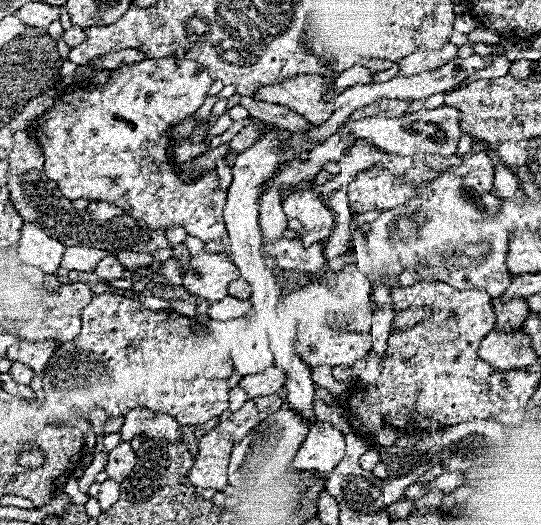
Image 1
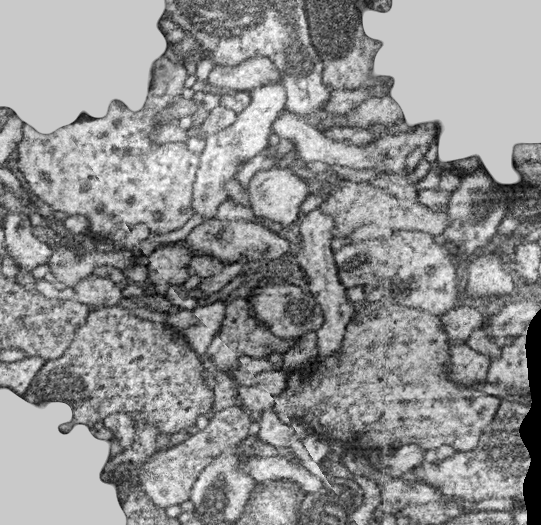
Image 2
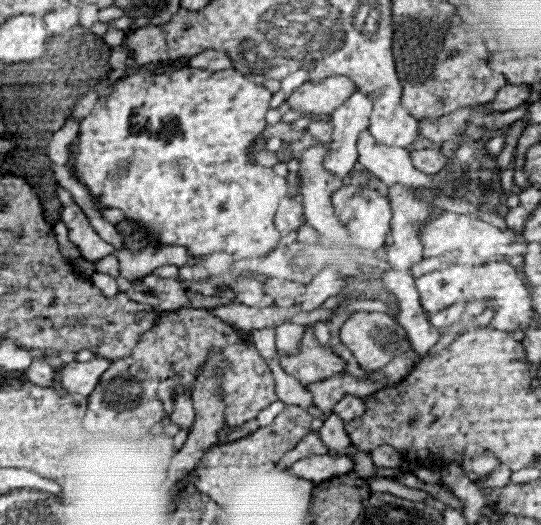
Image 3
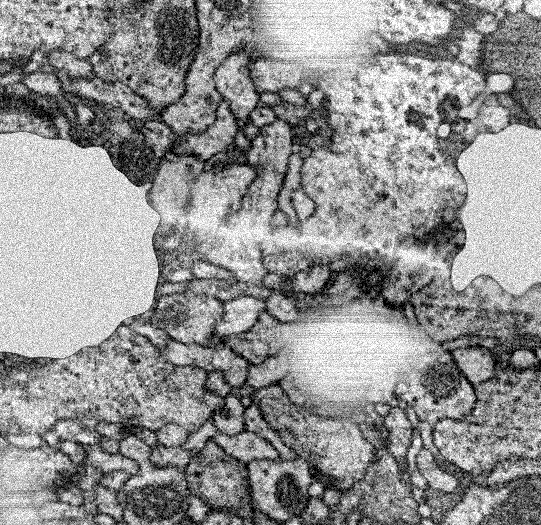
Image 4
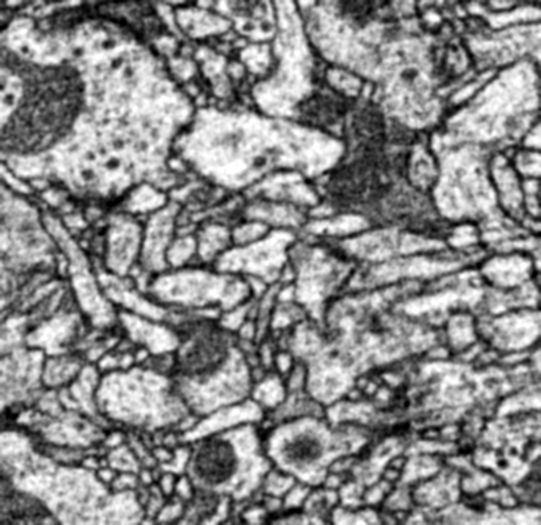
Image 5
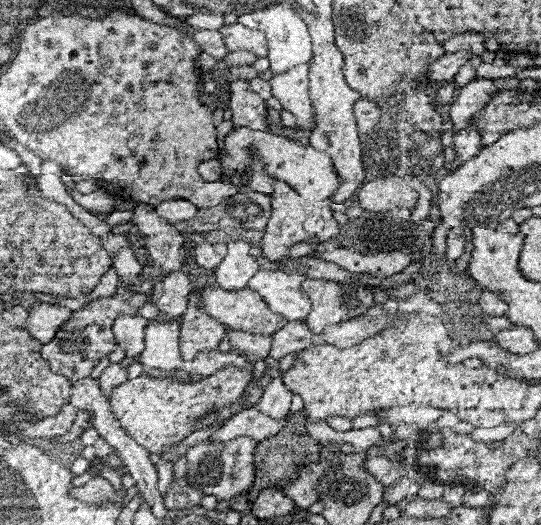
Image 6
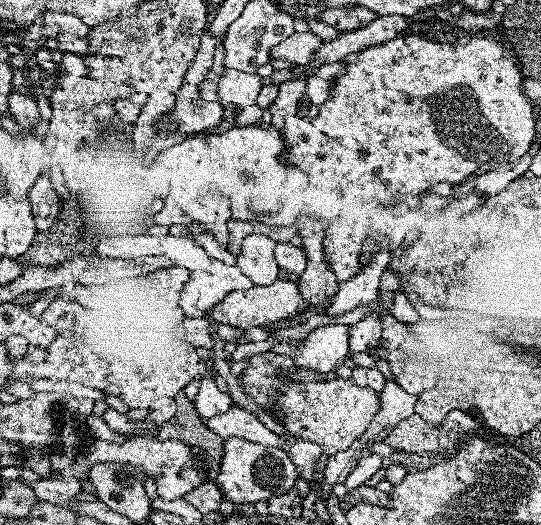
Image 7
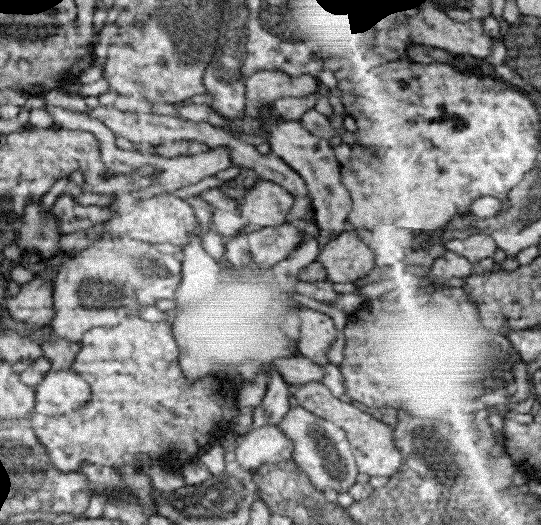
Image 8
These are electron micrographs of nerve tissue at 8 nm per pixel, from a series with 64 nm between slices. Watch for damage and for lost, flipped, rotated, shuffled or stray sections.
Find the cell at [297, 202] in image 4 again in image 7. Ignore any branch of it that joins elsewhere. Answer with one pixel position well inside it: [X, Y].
[295, 181]

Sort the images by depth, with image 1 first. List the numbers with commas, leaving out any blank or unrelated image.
1, 8, 2, 3, 4, 6, 7, 5

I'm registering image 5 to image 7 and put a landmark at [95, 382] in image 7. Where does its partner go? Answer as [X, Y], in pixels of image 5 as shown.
[383, 359]

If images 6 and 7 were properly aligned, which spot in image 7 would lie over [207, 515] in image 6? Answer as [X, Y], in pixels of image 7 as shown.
[265, 515]

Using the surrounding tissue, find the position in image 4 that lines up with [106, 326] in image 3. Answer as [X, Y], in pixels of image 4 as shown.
[459, 312]

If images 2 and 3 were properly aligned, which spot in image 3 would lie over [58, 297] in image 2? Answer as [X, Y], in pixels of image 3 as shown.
[120, 297]

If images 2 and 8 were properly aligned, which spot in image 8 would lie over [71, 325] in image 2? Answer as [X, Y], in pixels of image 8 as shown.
[475, 303]

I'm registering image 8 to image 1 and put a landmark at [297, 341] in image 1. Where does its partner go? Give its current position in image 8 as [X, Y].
[274, 340]

